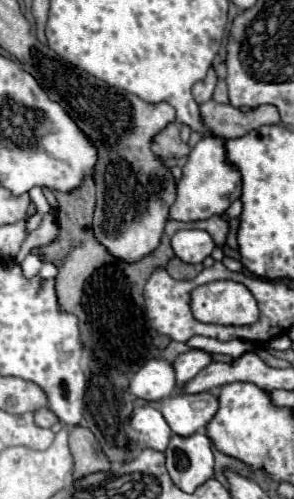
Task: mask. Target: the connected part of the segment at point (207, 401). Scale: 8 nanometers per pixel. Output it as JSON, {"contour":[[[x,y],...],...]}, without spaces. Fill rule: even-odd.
{"contour":[[[209,391],[197,395],[173,393],[157,405],[157,411],[163,415],[175,435],[189,437],[205,429],[205,425],[213,419],[217,407],[219,401]]]}

